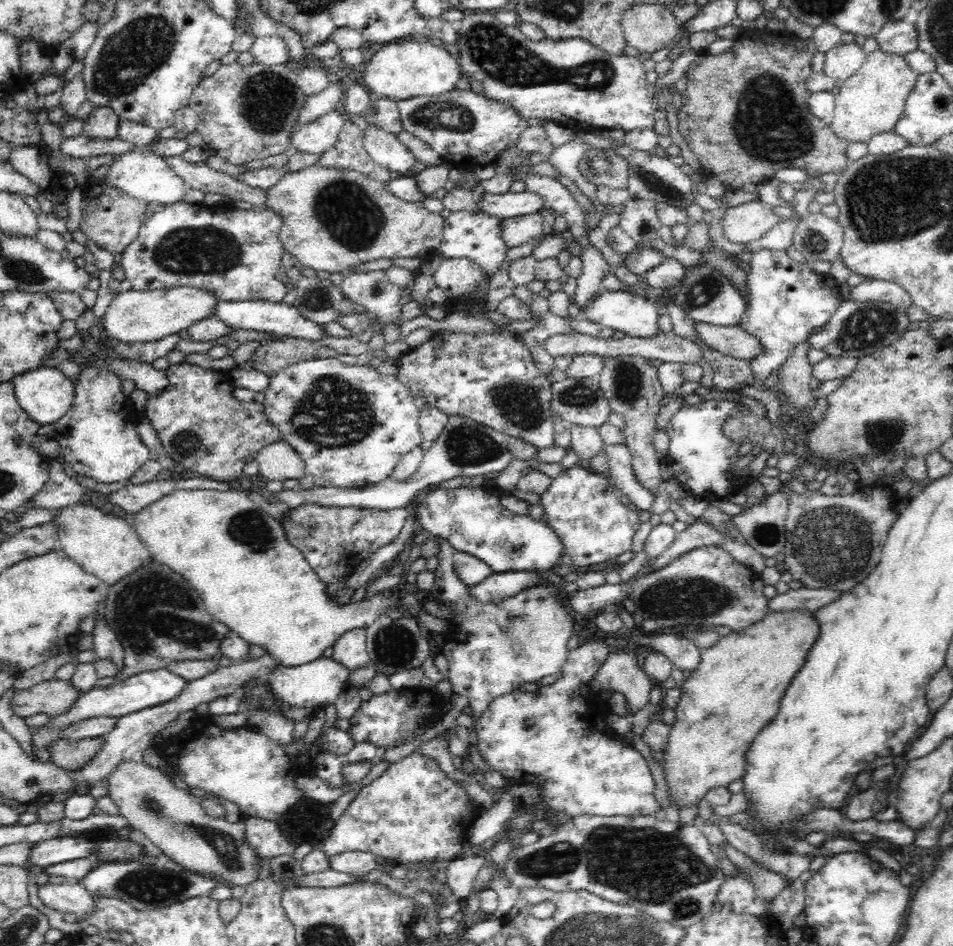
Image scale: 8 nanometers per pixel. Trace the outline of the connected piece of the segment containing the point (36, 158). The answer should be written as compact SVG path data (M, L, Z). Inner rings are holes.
M42 146L18 147L10 154L8 161L16 172L26 176L33 184L38 184L42 190L49 186L50 166Z

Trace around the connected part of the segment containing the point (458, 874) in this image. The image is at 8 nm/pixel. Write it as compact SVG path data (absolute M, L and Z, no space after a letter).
M466 852L464 856L450 861L446 871L447 885L454 891L455 901L470 896L474 878L483 866L484 858L476 852Z

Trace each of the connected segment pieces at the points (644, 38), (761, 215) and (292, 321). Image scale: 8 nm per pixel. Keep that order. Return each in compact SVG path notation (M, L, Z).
M638 4L623 14L622 28L625 43L640 53L662 50L676 34L678 22L666 5Z
M749 201L726 209L722 218L723 233L732 243L747 244L763 236L780 220L772 208Z
M221 301L213 314L218 320L223 320L224 324L233 326L233 328L244 328L244 330L260 330L262 332L274 334L277 336L288 336L294 338L306 339L309 341L325 340L328 335L322 331L320 324L316 324L298 312L295 305L286 305L280 302L266 301Z

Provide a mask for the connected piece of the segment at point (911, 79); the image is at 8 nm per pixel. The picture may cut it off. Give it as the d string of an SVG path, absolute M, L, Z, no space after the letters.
M875 50L866 56L862 66L835 91L835 110L828 122L834 135L850 143L868 143L876 134L895 131L905 113L906 99L920 74L906 61L904 55Z

